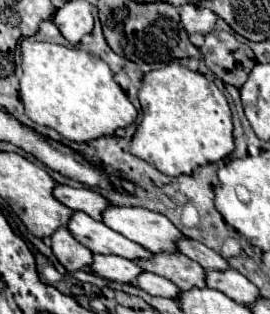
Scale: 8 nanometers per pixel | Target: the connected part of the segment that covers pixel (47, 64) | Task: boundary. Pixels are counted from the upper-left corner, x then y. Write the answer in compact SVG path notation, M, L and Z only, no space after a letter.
M23 39L21 69L19 97L25 105L25 115L37 125L53 127L69 141L83 143L113 135L137 117L137 109L115 83L109 65L83 49Z

